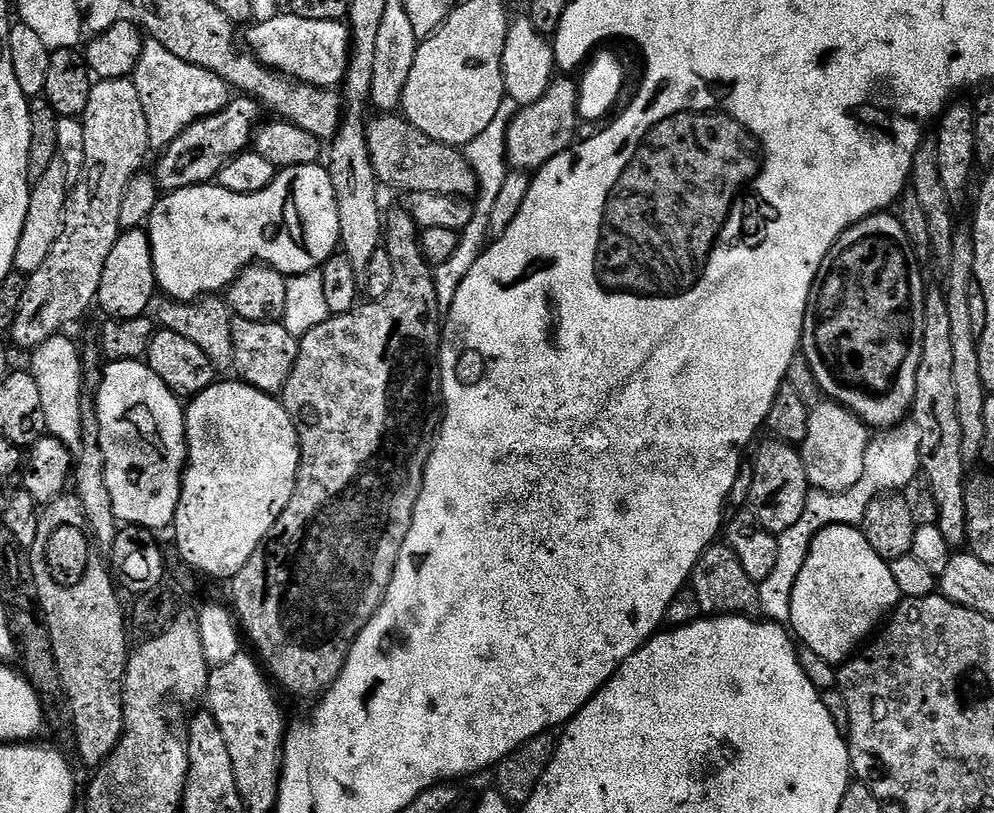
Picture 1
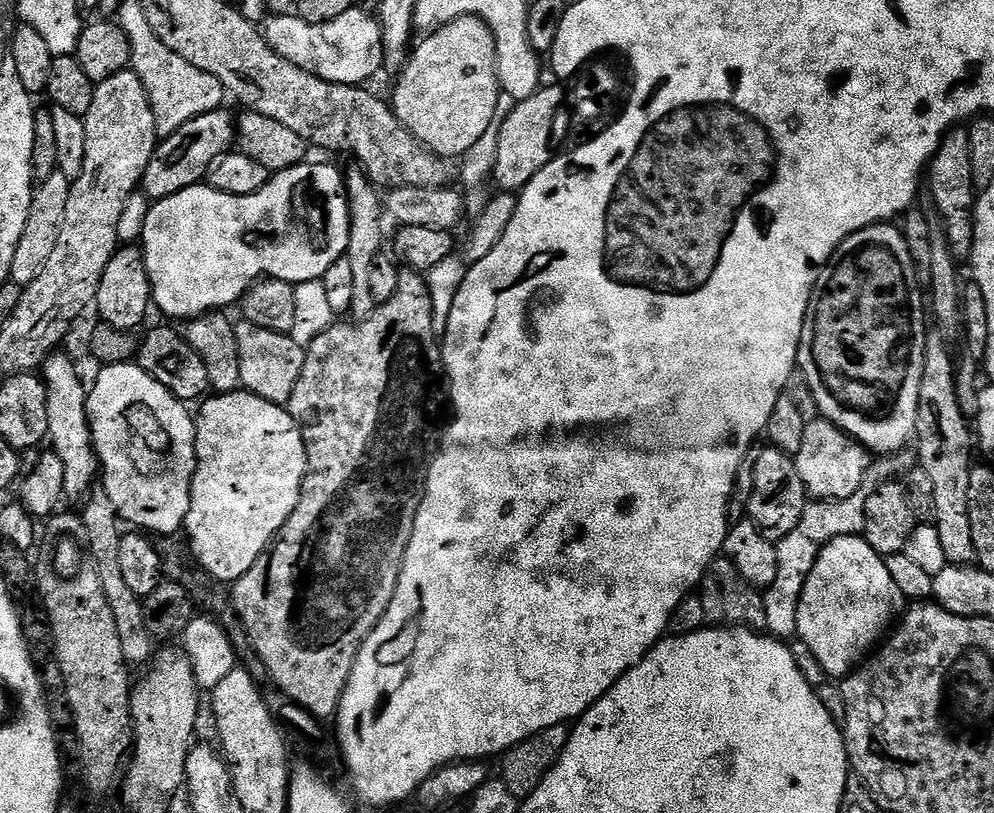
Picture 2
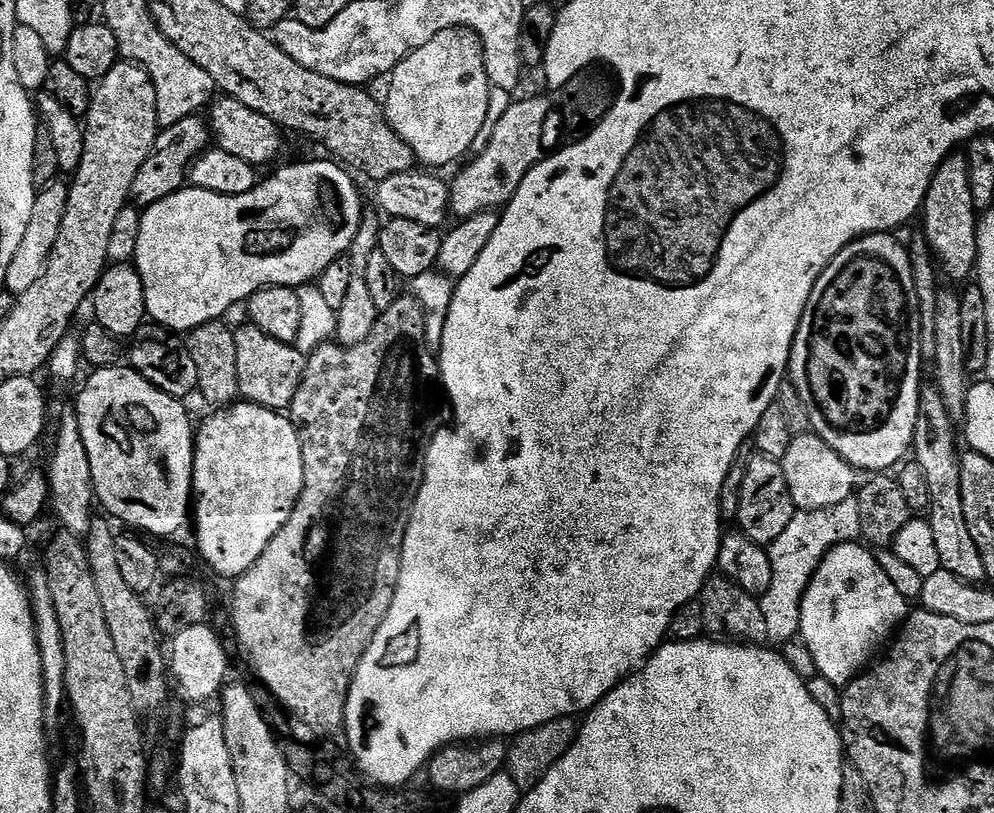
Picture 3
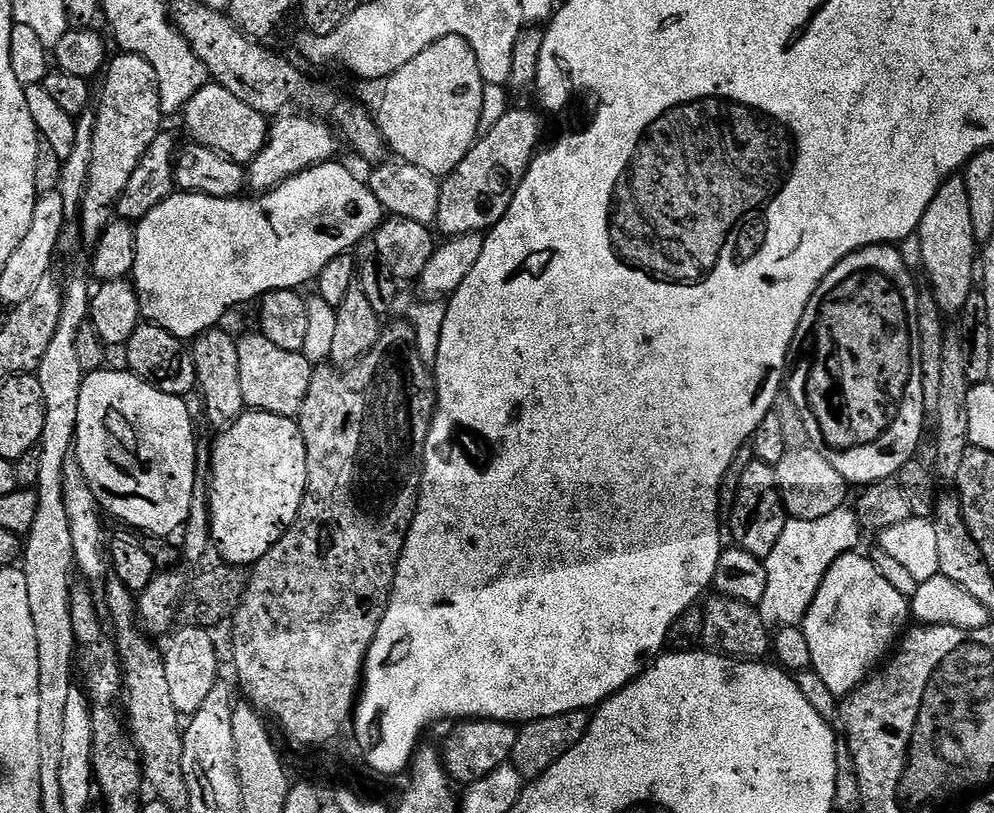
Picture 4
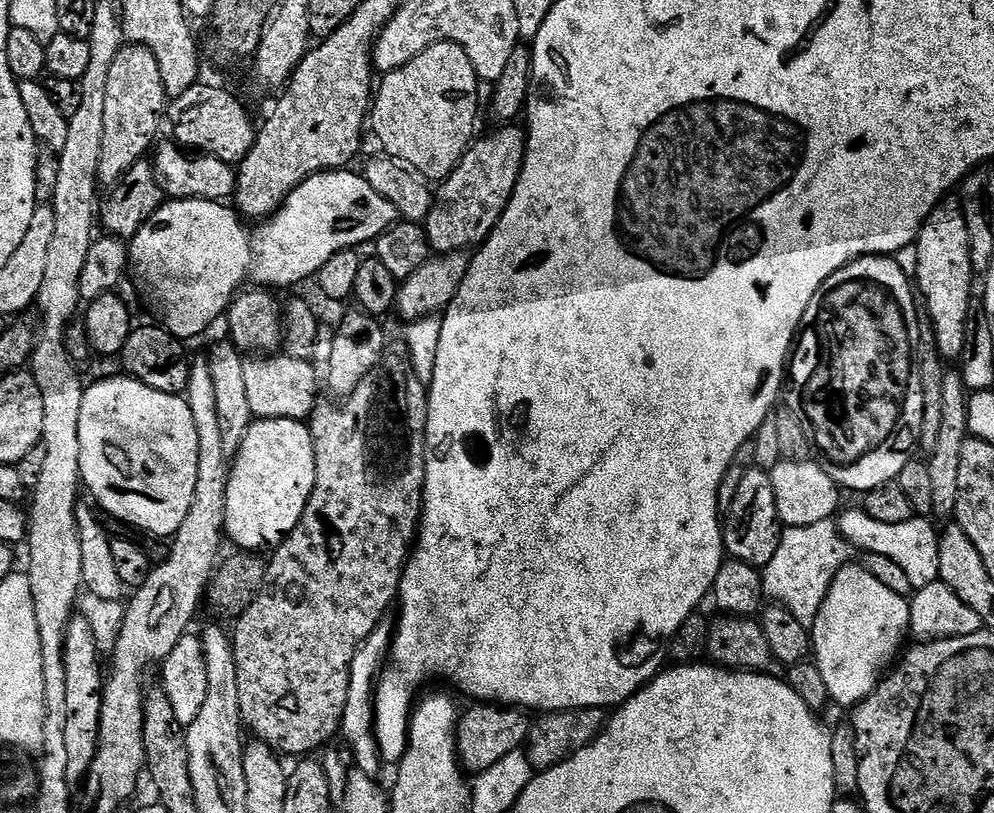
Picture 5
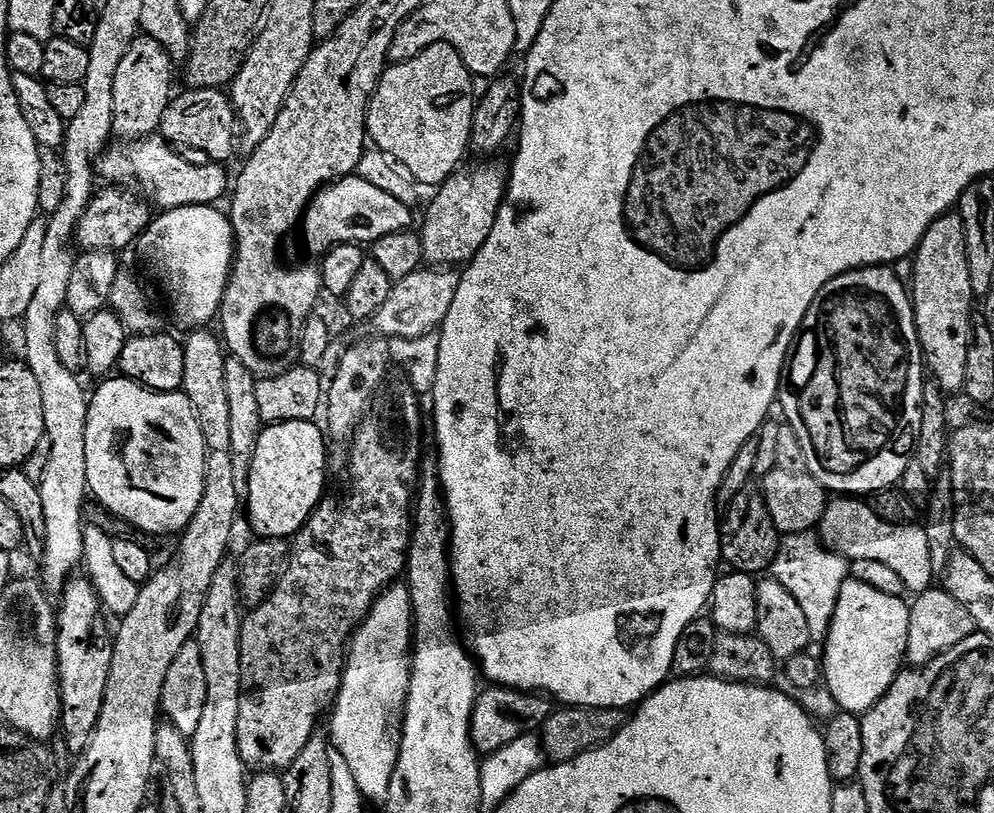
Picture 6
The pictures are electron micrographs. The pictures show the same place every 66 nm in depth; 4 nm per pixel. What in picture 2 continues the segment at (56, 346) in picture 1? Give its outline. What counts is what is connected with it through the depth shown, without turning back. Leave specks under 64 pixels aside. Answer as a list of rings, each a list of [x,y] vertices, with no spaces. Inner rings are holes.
[[[53,354],[42,365],[42,379],[48,391],[48,440],[51,451],[58,454],[60,459],[60,481],[64,487],[63,495],[79,501],[87,497],[94,481],[98,476],[98,461],[92,447],[92,432],[88,429],[88,408],[86,405],[86,388],[80,385],[80,376],[76,373],[76,364],[68,356]]]

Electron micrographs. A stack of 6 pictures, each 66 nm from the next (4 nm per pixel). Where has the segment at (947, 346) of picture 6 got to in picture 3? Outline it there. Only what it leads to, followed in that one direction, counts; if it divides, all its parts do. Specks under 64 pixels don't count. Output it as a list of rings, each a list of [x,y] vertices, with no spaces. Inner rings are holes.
[[[953,154],[938,166],[924,199],[922,235],[932,247],[939,271],[952,280],[967,281],[975,273],[978,258],[978,210],[970,194],[970,166],[967,155]]]

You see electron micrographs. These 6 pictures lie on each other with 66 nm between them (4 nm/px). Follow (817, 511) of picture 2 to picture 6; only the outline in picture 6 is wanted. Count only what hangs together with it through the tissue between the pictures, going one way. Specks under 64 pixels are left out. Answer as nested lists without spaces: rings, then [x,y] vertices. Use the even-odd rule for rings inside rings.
[[[815,531],[789,532],[781,539],[780,551],[772,563],[770,576],[786,586],[794,602],[802,606],[813,641],[823,641],[828,635],[828,623],[834,616],[834,606],[838,604],[838,594],[850,579],[850,561],[837,552],[829,552]]]

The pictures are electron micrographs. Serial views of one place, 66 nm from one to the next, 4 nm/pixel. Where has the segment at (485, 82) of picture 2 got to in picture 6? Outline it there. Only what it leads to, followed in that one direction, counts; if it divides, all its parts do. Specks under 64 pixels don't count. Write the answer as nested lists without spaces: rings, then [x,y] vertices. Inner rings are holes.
[[[435,44],[426,50],[422,50],[414,58],[409,60],[402,60],[393,63],[391,66],[385,68],[384,76],[378,82],[376,92],[372,96],[372,101],[368,104],[368,134],[371,143],[379,148],[381,152],[390,154],[410,173],[417,185],[424,186],[424,184],[432,184],[431,186],[439,186],[444,181],[452,177],[453,172],[461,167],[460,164],[464,160],[464,155],[469,155],[470,152],[470,130],[472,129],[472,119],[474,118],[474,110],[476,109],[477,99],[471,92],[471,78],[472,73],[462,62],[462,58],[458,54],[458,50],[454,50],[454,46],[449,44]]]

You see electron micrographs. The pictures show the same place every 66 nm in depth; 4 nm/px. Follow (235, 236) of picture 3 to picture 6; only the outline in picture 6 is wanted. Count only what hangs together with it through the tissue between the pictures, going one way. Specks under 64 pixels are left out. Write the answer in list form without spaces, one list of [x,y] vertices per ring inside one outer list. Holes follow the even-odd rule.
[[[359,174],[343,176],[312,197],[312,203],[302,217],[304,240],[309,250],[317,254],[330,251],[335,244],[370,246],[378,238],[386,238],[386,234],[411,229],[412,211],[409,205],[398,202],[398,198],[378,190],[378,186],[370,186],[370,182],[363,180]],[[186,206],[161,211],[138,241],[140,260],[152,271],[184,330],[200,330],[217,319],[236,254],[232,222],[216,206]]]

